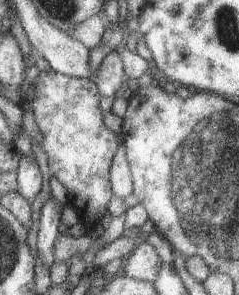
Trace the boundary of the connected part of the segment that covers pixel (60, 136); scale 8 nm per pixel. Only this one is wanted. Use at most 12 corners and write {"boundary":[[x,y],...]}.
{"boundary":[[55,70],[31,103],[51,175],[86,228],[112,198],[117,135],[95,80]]}

